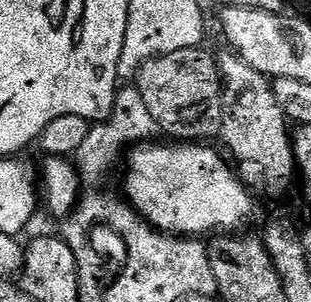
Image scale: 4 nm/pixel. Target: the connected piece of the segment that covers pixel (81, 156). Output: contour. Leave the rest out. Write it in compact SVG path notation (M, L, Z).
M126 84L119 89L118 96L114 101L114 110L107 118L102 119L100 122L95 122L91 125L87 138L84 140L84 144L80 144L78 151L72 155L72 161L78 171L79 179L83 183L86 182L90 186L102 186L110 178L110 173L119 166L123 161L124 155L131 148L139 145L146 144L155 137L154 133L159 133L160 125L156 120L156 116L152 116L151 109L148 108L148 104L144 104L144 96L140 96L137 85Z

